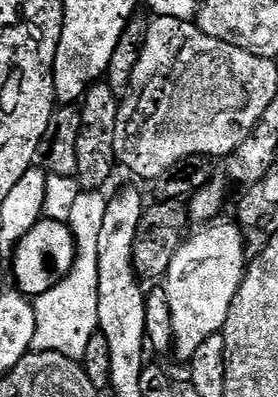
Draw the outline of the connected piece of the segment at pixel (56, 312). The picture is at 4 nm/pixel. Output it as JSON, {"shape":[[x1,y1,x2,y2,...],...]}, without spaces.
{"shape":[[47,176,44,187,43,214,51,221,68,222,74,236,72,271,44,295,33,298,36,311,36,335,32,335,31,350,36,353,59,353,65,357,82,359,92,343,92,335,99,332,100,287,100,226,108,200,102,191,82,191,74,177]]}

